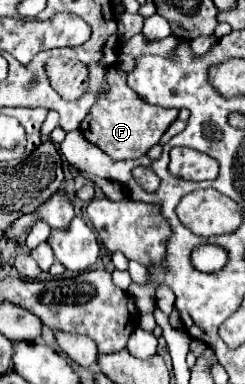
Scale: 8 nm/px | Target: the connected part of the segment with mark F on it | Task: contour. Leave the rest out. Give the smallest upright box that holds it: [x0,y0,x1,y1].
[80,66,178,160]

